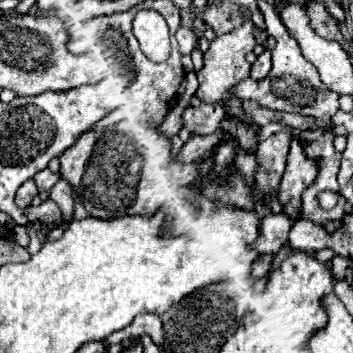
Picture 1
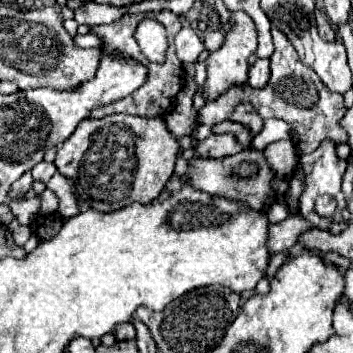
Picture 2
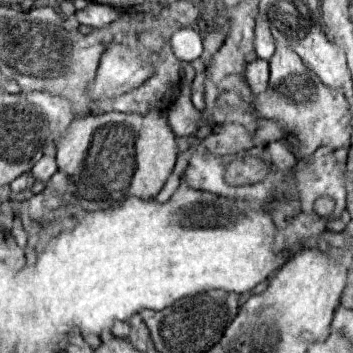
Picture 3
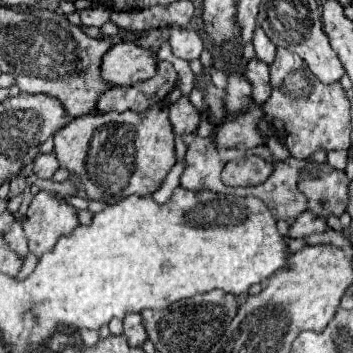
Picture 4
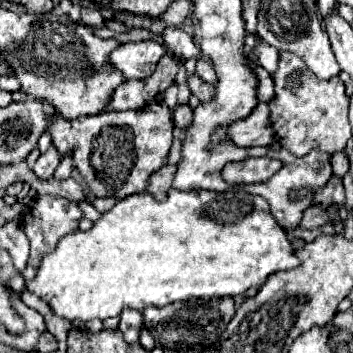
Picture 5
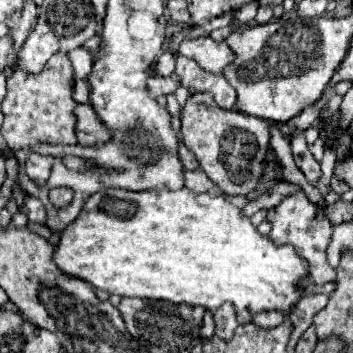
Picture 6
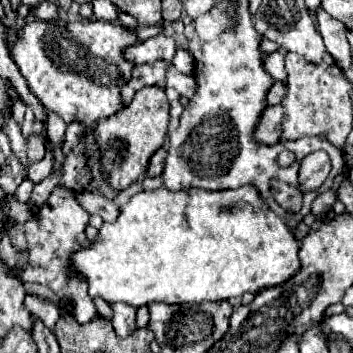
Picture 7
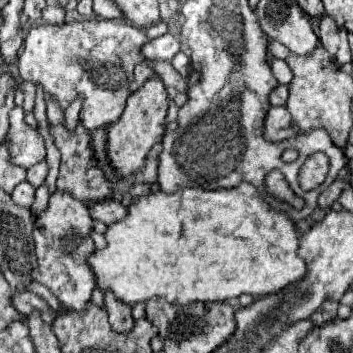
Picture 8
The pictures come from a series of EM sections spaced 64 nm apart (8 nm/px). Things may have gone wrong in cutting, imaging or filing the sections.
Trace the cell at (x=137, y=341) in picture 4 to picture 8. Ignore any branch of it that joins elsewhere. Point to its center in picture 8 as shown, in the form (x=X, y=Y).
(x=120, y=317)

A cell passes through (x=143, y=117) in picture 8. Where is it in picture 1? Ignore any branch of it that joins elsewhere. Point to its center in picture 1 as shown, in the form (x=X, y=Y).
(x=100, y=167)

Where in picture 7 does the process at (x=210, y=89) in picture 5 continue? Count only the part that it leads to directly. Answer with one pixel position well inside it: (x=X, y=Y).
(x=187, y=85)

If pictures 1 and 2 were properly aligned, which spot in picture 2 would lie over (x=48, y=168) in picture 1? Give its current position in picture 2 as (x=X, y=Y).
(x=46, y=163)

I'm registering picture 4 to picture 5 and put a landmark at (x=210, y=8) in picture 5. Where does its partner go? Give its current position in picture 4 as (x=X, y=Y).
(x=210, y=8)

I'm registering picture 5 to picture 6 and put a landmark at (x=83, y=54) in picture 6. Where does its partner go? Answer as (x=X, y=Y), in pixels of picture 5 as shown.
(x=269, y=54)

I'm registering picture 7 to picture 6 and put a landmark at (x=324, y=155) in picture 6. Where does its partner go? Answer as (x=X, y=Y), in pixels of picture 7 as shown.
(x=28, y=155)

